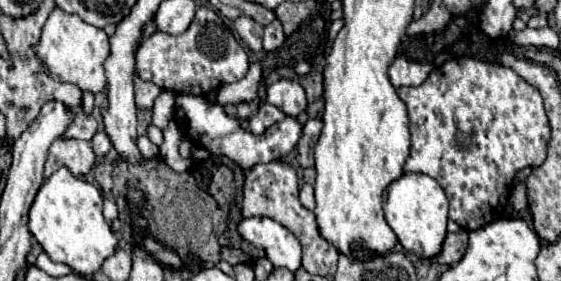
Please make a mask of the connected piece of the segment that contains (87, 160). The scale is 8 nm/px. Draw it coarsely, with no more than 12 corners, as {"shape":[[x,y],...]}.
{"shape":[[59,137],[49,147],[45,179],[61,165],[83,177],[95,165],[89,141]]}

